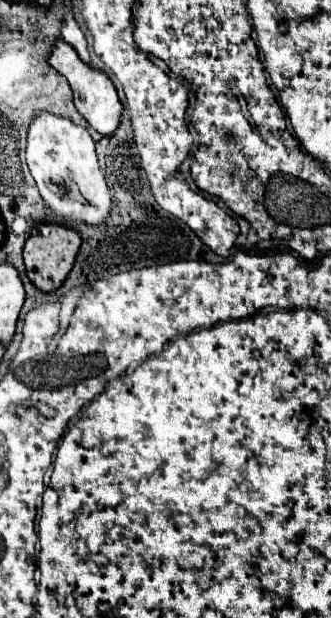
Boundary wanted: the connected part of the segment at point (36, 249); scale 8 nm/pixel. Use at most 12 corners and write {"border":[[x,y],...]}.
{"border":[[37,224],[23,248],[27,276],[43,292],[73,268],[79,232]]}

